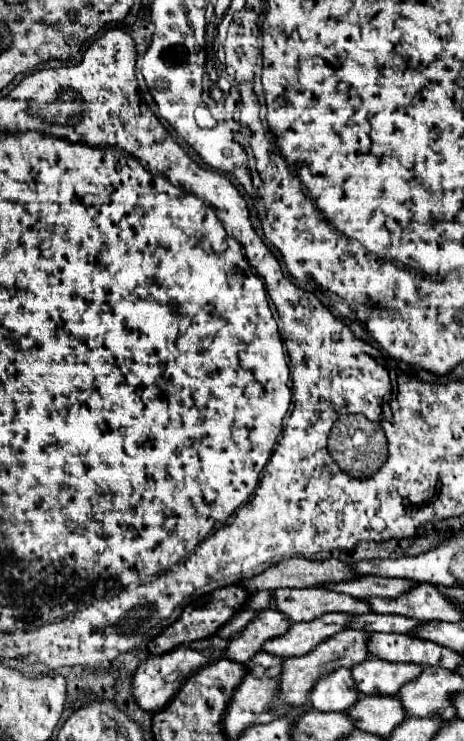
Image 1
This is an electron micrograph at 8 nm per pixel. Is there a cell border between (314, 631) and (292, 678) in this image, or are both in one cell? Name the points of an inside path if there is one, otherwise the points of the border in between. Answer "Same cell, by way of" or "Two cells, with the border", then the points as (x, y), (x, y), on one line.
Two cells, with the border (284, 660), (306, 655), (315, 649), (317, 645), (329, 639), (329, 637), (335, 636), (335, 633), (340, 633), (348, 628)

